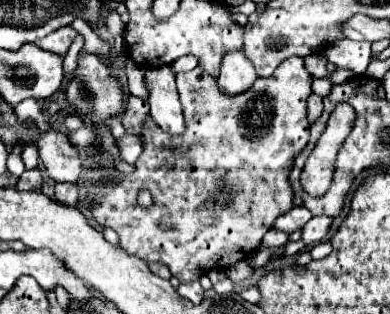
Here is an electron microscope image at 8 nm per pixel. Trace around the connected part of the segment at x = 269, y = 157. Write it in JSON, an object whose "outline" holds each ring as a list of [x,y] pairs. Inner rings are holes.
{"outline":[[[288,58],[284,60],[272,76],[268,78],[258,78],[246,92],[242,94],[236,94],[236,96],[230,96],[226,92],[222,92],[218,88],[218,80],[204,72],[200,66],[197,66],[192,72],[182,72],[182,74],[176,74],[176,86],[178,86],[178,94],[180,94],[180,102],[182,102],[182,108],[184,108],[184,120],[186,120],[186,130],[184,134],[178,134],[178,136],[172,136],[172,134],[166,134],[162,132],[152,120],[146,120],[144,124],[144,130],[140,134],[140,142],[144,146],[144,152],[138,156],[138,160],[134,162],[134,172],[132,174],[120,174],[116,178],[104,178],[102,180],[102,186],[100,182],[96,182],[94,186],[90,186],[86,198],[90,198],[90,212],[92,212],[92,218],[100,224],[100,226],[110,226],[118,232],[118,240],[120,240],[120,246],[124,246],[124,250],[128,250],[130,254],[136,254],[138,258],[142,256],[148,264],[150,262],[160,262],[160,264],[166,264],[172,272],[172,276],[176,276],[180,282],[192,282],[196,278],[200,278],[202,274],[208,274],[210,270],[214,268],[230,268],[232,264],[240,262],[246,258],[246,254],[252,254],[256,252],[256,248],[260,246],[262,242],[262,236],[274,226],[276,218],[286,214],[288,210],[292,210],[294,206],[294,192],[292,192],[292,186],[288,182],[288,174],[290,170],[294,168],[294,160],[296,156],[304,150],[304,146],[308,144],[310,140],[310,120],[306,116],[306,98],[308,94],[312,92],[312,76],[308,74],[308,70],[304,68],[304,60],[302,58]],[[140,190],[148,190],[152,194],[152,206],[144,208],[138,204],[138,192]]]}

